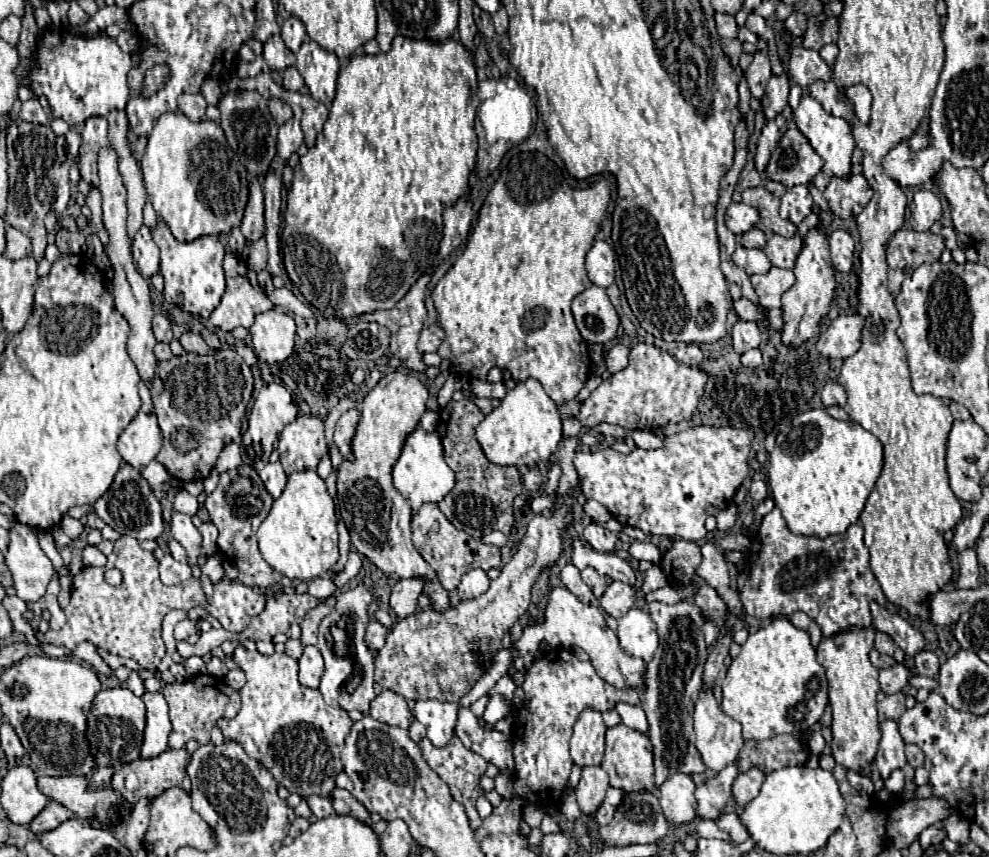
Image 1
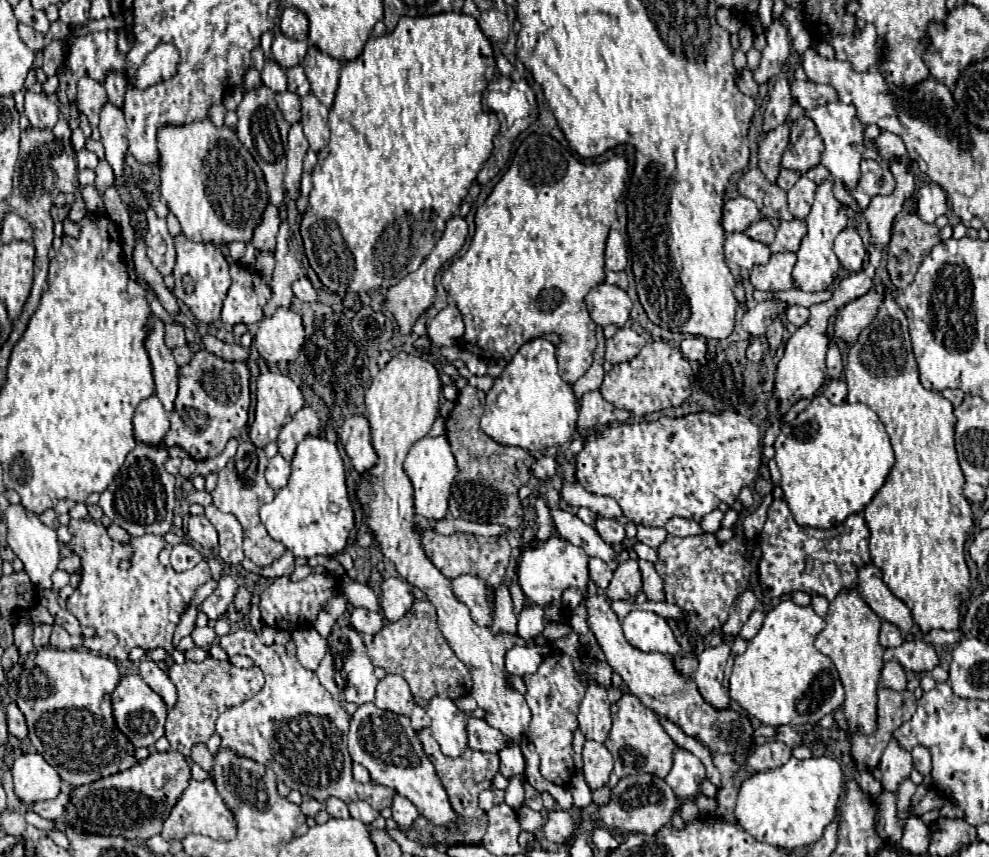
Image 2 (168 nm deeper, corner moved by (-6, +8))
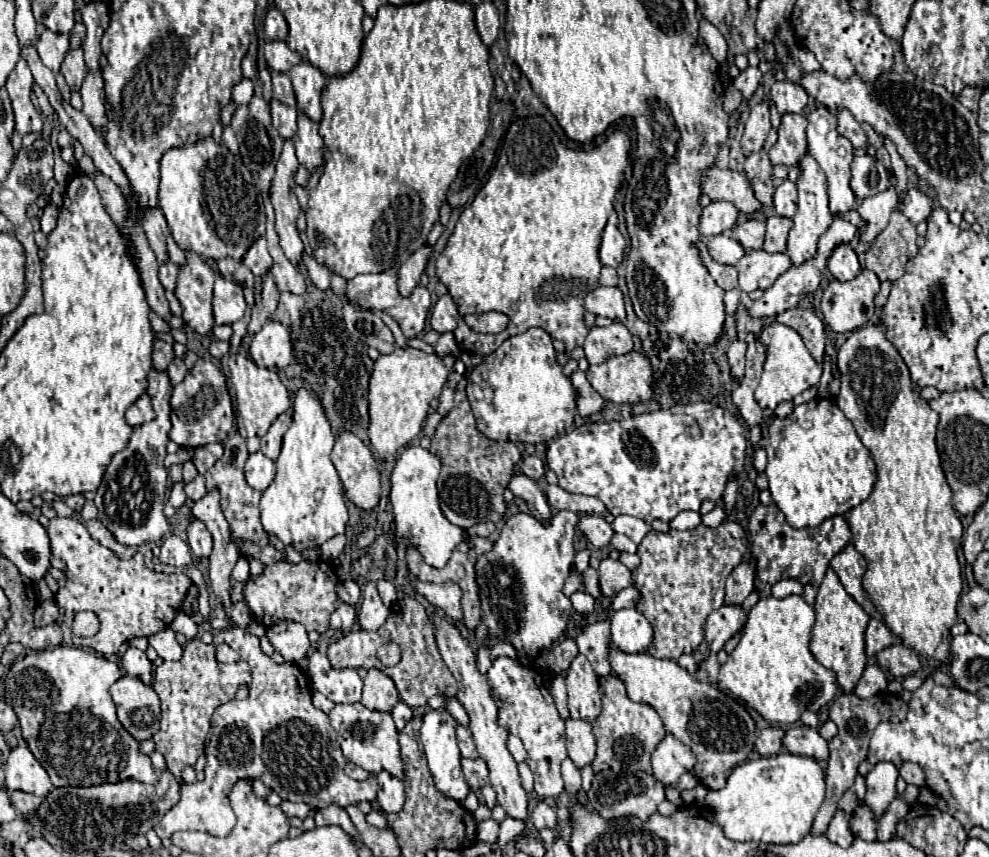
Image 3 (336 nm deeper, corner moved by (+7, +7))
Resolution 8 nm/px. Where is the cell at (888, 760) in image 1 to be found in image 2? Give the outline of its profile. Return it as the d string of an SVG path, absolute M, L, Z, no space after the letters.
M892 739L882 753L882 759L880 759L878 767L882 771L882 781L880 781L882 789L896 793L896 789L900 787L900 781L910 777L912 755L906 749L902 749L896 743L896 739Z

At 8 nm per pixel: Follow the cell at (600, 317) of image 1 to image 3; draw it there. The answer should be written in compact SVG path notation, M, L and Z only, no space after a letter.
M595 288L585 296L585 310L595 316L605 316L611 320L625 318L623 294L619 288Z

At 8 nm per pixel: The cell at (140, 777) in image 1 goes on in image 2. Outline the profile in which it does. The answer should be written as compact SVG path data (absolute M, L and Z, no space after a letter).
M154 751L146 761L140 761L128 771L98 779L90 785L76 787L70 793L64 823L82 833L148 841L150 837L160 833L162 823L172 809L172 803L178 801L180 793L188 787L188 781L190 767L180 753Z

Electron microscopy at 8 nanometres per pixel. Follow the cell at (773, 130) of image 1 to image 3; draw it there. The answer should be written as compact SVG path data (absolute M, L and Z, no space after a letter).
M771 130L767 140L765 140L765 146L763 150L759 152L753 152L751 156L747 156L747 162L745 162L745 174L747 178L751 180L753 184L753 190L755 190L755 196L759 202L763 202L763 206L771 206L773 204L773 192L775 192L775 186L771 182L771 162L769 162L769 148L777 142L777 132Z

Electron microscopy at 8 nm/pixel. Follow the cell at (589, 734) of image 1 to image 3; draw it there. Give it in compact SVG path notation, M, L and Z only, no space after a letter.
M579 654L567 674L567 696L569 712L573 720L593 722L601 712L601 690L599 680L583 654Z

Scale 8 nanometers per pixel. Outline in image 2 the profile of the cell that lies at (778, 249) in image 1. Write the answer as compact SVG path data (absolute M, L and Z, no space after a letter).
M792 219L792 221L782 221L778 231L776 231L776 239L770 245L772 253L778 251L798 251L802 237L806 235L806 221L802 219Z

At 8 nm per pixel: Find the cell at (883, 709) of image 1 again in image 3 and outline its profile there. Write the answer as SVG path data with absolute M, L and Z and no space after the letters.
M881 692L875 694L867 700L857 698L855 694L839 694L829 710L829 718L837 724L839 732L837 736L829 742L829 750L831 750L831 758L829 758L829 766L825 772L825 782L827 782L827 796L815 816L815 822L811 826L811 834L813 836L821 836L827 832L827 826L837 810L837 802L843 796L843 792L847 788L853 786L855 776L857 776L857 768L859 764L867 758L867 750L869 750L869 736L873 734L873 730L877 728L877 724L883 721L890 721L893 723L902 722L906 718L908 705L903 702L899 696L891 694L891 692Z

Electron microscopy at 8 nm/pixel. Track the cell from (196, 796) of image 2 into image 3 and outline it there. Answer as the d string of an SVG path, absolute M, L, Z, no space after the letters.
M243 628L219 630L215 638L215 644L229 644L251 666L251 690L245 700L231 700L215 710L209 744L205 748L205 780L181 784L181 800L153 828L157 836L171 838L171 834L179 830L199 830L217 838L227 836L235 826L227 790L239 778L261 778L269 788L273 788L277 782L277 794L283 800L305 802L313 810L321 810L329 804L347 806L347 802L359 804L365 800L377 800L375 776L369 776L363 782L347 778L343 772L343 754L339 768L337 734L331 728L329 716L311 704L311 686L307 674L297 664L273 662L273 658L261 652L259 638Z

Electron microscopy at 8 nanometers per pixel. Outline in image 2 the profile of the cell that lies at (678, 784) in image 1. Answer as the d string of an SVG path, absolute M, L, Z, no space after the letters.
M678 747L674 753L674 765L666 775L666 783L672 787L674 795L682 801L696 799L704 777L706 777L706 769L702 761L690 751Z

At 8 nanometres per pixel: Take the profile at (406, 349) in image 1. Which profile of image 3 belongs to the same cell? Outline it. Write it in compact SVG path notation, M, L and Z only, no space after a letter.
M423 244L419 250L415 250L411 254L411 258L399 268L399 276L397 276L397 288L399 288L399 294L401 296L409 296L413 292L415 286L419 286L419 280L421 280L421 274L425 270L425 264L429 260L433 252L433 246L431 244Z

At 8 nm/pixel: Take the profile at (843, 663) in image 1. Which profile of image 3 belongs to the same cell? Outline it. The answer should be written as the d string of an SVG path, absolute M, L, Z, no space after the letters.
M829 568L825 574L823 584L817 590L815 600L815 626L813 636L809 642L811 654L831 672L837 676L837 684L843 692L853 692L855 684L859 682L865 666L867 666L867 654L865 654L865 628L871 620L871 616L845 592L841 586L837 574Z

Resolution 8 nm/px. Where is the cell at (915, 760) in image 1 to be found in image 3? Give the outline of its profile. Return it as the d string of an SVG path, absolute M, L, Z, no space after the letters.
M903 762L901 766L899 766L899 774L901 774L901 778L907 782L907 784L915 784L915 786L925 786L925 774L923 774L923 770L917 766L917 764L913 764L913 762Z

